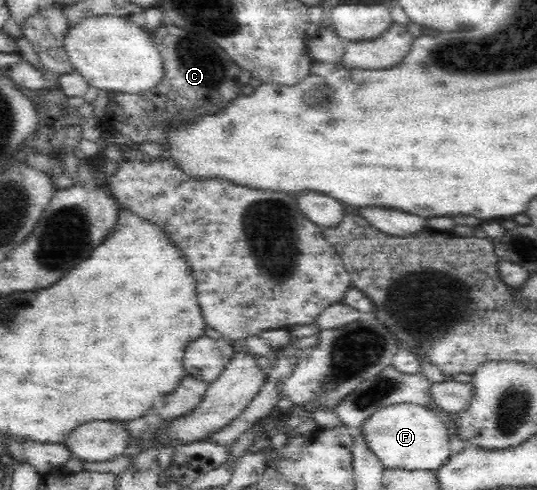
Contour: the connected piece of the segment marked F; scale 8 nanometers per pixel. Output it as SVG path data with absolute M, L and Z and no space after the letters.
M400 402L377 409L362 424L373 452L389 469L432 471L452 457L451 438L439 411L419 402Z

